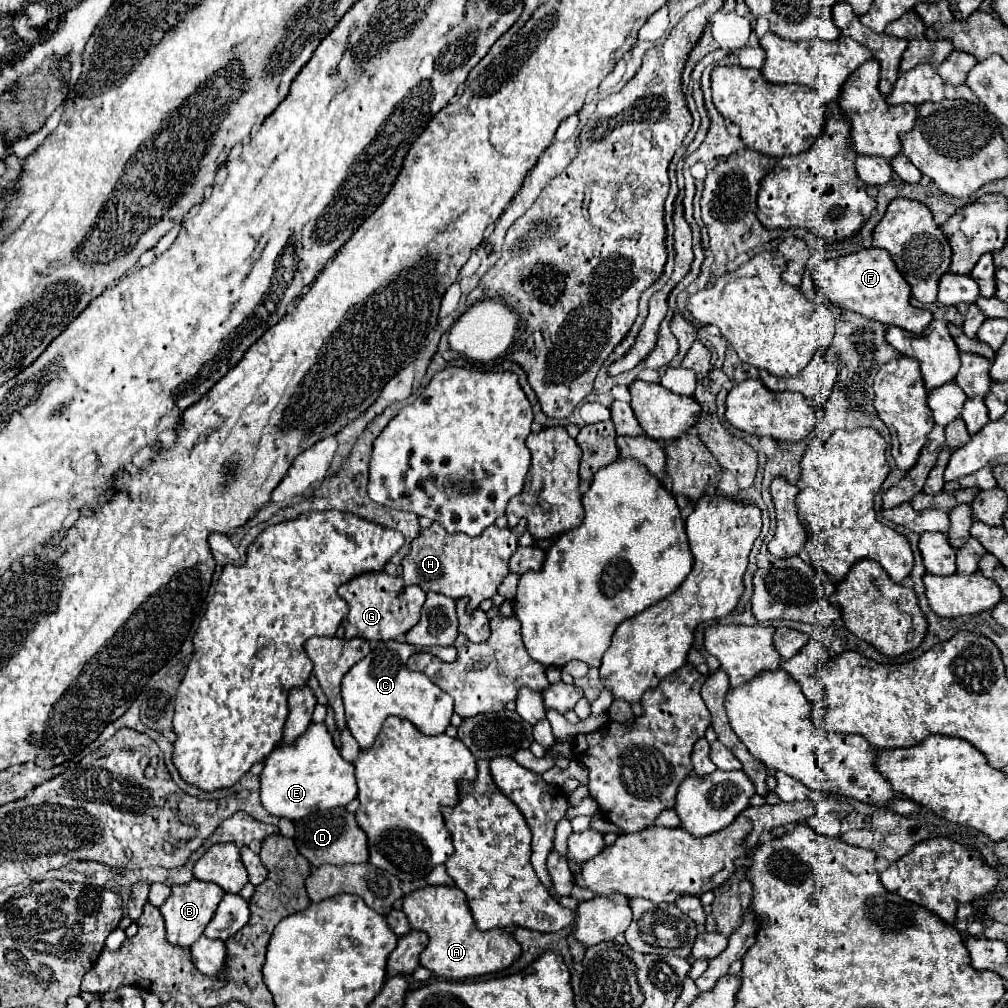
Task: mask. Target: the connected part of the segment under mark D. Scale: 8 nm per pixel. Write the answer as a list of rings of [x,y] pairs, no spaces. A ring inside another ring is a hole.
[[[331,808],[325,812],[309,814],[303,820],[295,822],[295,844],[299,852],[313,864],[353,864],[353,862],[369,862],[369,846],[367,834],[363,834],[361,826],[355,820],[355,814],[345,808]]]

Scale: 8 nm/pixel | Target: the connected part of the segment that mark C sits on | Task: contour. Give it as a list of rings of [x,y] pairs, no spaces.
[[[401,640],[373,642],[371,652],[345,674],[345,686],[341,688],[341,696],[345,702],[347,728],[361,748],[373,746],[385,718],[393,714],[411,720],[427,736],[441,734],[449,726],[453,716],[451,696],[439,690],[439,686],[435,686],[425,674],[411,672],[405,666],[409,656],[419,650],[419,646],[411,646]]]

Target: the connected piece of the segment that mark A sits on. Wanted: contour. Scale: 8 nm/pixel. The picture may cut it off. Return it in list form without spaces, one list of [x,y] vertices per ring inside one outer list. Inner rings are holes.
[[[425,886],[405,896],[403,912],[409,918],[411,928],[423,930],[429,936],[427,948],[421,952],[421,964],[447,980],[463,980],[471,976],[483,976],[499,972],[513,964],[521,954],[517,940],[505,930],[481,932],[467,906],[467,896],[459,888]]]

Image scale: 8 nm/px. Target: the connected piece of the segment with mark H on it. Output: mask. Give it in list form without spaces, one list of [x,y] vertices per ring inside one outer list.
[[[433,522],[429,528],[423,528],[415,542],[411,542],[411,552],[403,558],[403,580],[405,586],[417,584],[425,592],[433,590],[445,594],[453,600],[467,596],[469,610],[477,610],[485,598],[497,594],[499,584],[509,574],[509,558],[517,550],[519,534],[511,528],[489,526],[479,536],[471,538],[467,534],[447,534],[443,526]]]

